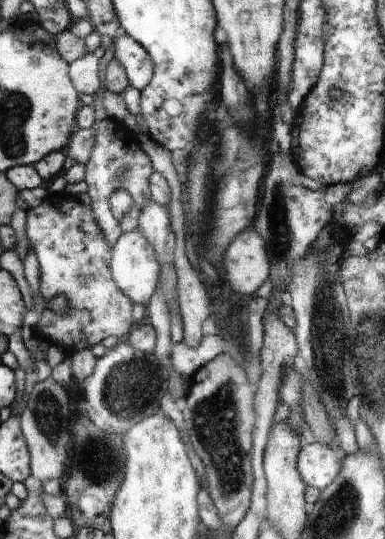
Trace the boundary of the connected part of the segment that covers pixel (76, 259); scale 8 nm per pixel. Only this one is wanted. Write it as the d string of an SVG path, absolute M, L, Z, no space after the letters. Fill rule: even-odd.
M62 191L60 194L48 194L38 207L26 212L29 249L36 253L40 265L40 295L44 301L65 295L71 309L69 316L60 317L46 307L37 325L42 339L64 347L66 351L80 351L94 347L110 335L122 339L122 335L130 333L134 323L132 300L113 278L111 245L97 226L87 200Z

